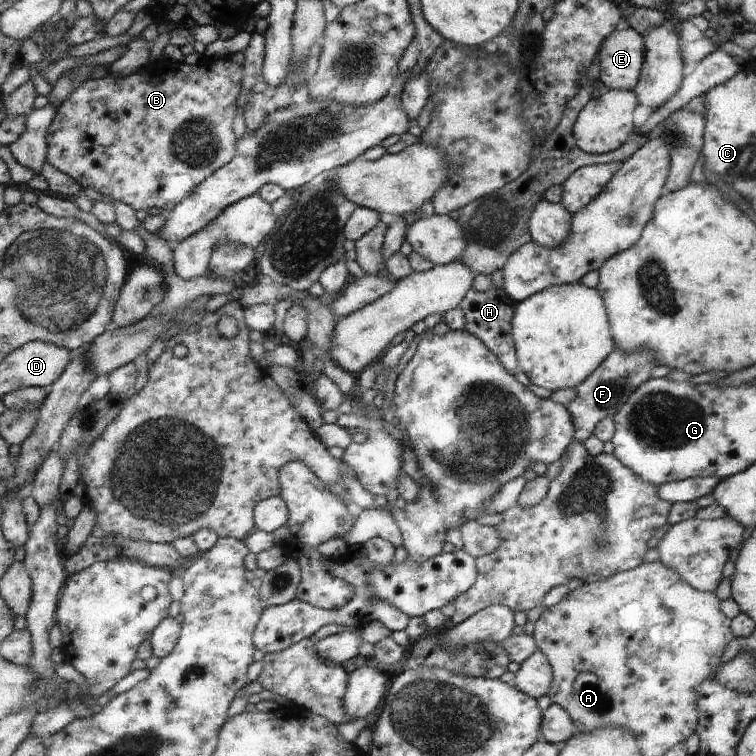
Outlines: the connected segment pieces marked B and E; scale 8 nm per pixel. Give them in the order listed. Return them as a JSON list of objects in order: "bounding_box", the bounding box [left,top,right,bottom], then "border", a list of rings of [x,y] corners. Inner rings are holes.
[{"bounding_box":[47,58,246,210],"border":[[[211,58],[201,59],[201,80],[199,82],[187,82],[185,76],[179,76],[175,70],[167,72],[153,72],[147,70],[147,67],[139,70],[135,74],[119,77],[113,72],[108,72],[102,79],[89,79],[83,81],[82,85],[71,95],[69,100],[63,102],[57,109],[55,120],[51,123],[51,128],[47,132],[48,161],[62,170],[64,173],[72,176],[83,188],[91,186],[101,194],[110,196],[113,200],[119,200],[134,210],[175,210],[175,207],[185,201],[191,193],[195,192],[200,184],[203,184],[210,176],[235,160],[238,153],[238,142],[235,132],[233,132],[233,122],[240,111],[240,96],[243,94],[246,86],[246,71],[244,64],[237,64],[231,61],[231,58]]]},{"bounding_box":[598,27,645,90],"border":[[[619,27],[602,44],[598,79],[609,90],[633,90],[642,76],[645,54],[643,35],[633,27]]]}]

